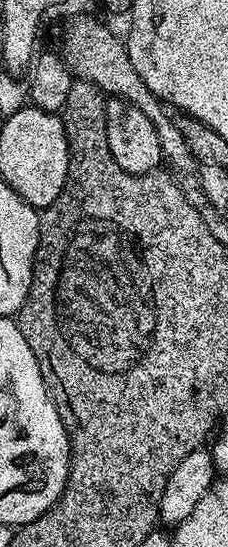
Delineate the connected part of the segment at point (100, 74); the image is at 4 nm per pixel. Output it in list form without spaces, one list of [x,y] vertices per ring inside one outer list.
[[[78,17],[66,29],[60,56],[77,80],[92,83],[111,98],[128,101],[140,107],[144,115],[148,115],[152,127],[156,127],[156,135],[162,144],[162,156],[167,166],[170,164],[182,173],[195,172],[194,155],[189,150],[188,140],[181,133],[177,120],[166,114],[167,106],[159,97],[152,95],[152,91],[148,91],[148,83],[144,83],[140,75],[136,75],[136,67],[132,67],[132,59],[128,59],[126,42],[119,34],[117,37],[108,26],[101,25],[94,17]]]

